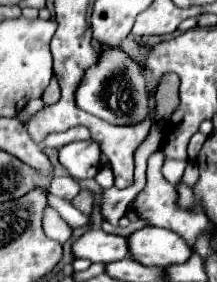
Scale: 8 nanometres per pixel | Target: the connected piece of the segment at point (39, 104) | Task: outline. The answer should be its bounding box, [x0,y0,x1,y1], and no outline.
[20,99,44,124]

